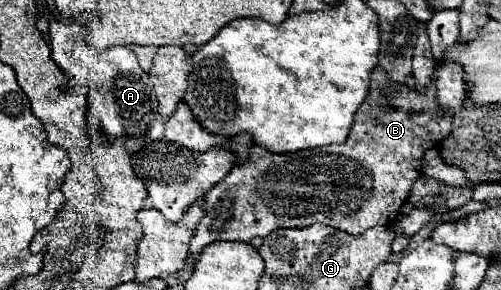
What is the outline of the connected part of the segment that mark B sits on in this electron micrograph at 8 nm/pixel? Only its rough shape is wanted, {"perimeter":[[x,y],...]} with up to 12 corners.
{"perimeter":[[375,67],[345,143],[253,145],[189,243],[389,225],[451,111]]}

